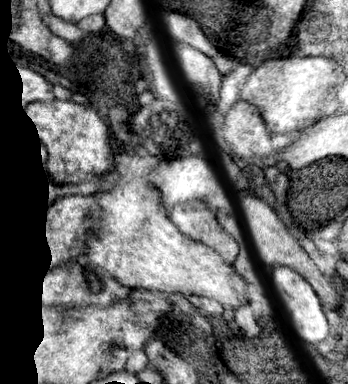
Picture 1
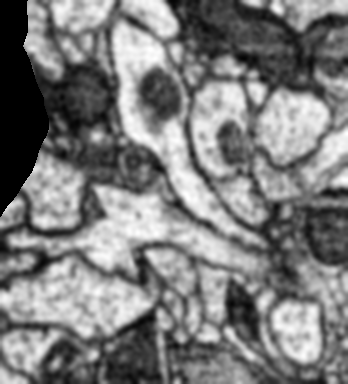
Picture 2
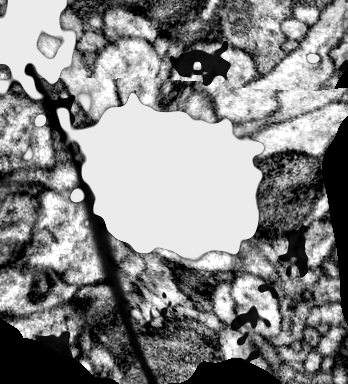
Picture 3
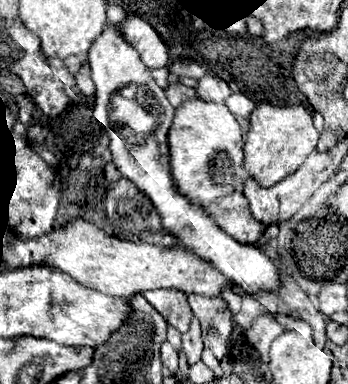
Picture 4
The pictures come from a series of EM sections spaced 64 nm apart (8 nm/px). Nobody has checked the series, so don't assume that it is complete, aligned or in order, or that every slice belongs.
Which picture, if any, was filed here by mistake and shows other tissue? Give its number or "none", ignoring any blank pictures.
none

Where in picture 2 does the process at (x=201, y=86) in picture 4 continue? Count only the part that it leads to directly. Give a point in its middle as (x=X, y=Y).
(x=224, y=65)

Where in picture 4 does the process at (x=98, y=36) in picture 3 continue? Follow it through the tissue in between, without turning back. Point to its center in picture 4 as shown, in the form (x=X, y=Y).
(x=178, y=94)

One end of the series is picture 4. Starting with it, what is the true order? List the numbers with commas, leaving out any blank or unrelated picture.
4, 2, 3, 1

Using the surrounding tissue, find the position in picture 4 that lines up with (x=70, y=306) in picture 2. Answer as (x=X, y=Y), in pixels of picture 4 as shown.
(x=48, y=311)

